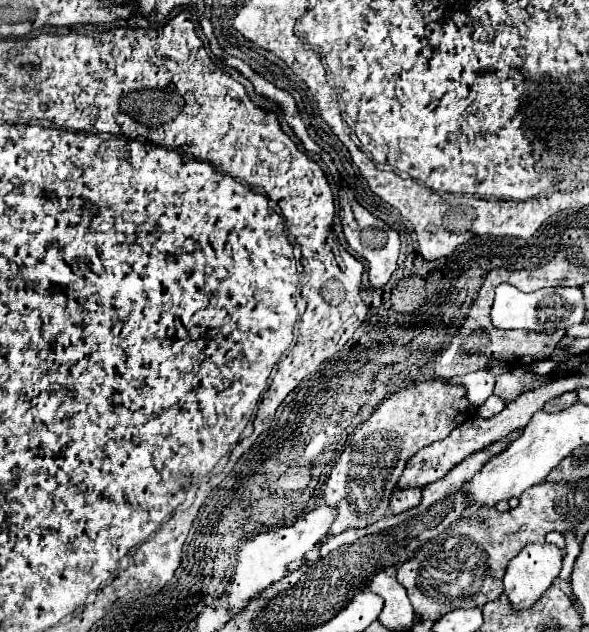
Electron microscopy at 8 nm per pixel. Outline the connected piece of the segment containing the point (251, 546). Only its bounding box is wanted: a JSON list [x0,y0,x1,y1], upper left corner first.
[227,506,335,616]

